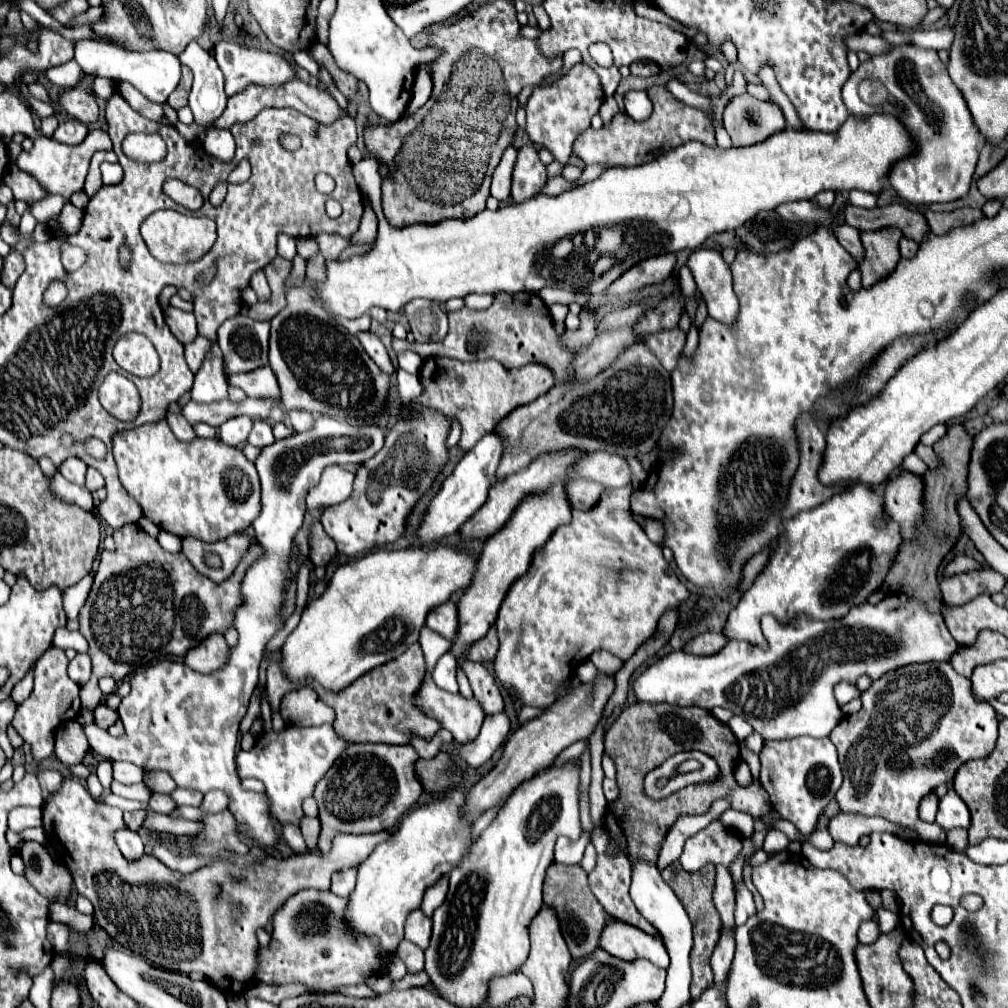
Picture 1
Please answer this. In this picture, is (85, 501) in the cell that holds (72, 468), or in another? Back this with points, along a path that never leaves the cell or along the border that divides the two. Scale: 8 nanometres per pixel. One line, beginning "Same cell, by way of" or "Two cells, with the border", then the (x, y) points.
Two cells, with the border (58, 470), (69, 482), (73, 482), (73, 484), (85, 487)

